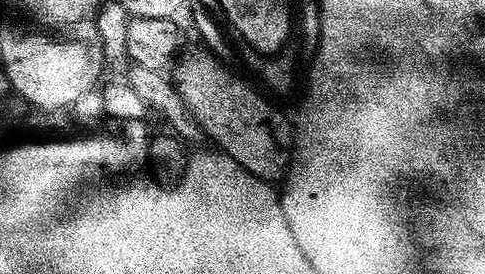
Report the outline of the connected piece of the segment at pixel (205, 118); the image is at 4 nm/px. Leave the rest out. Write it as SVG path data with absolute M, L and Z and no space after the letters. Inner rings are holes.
M185 54L174 67L173 87L190 112L191 119L206 137L208 134L216 142L214 145L222 153L237 160L241 168L253 172L253 176L258 178L278 179L284 173L293 150L292 123L287 123L282 112L274 110L257 91L250 90L241 79L234 78L214 54Z

